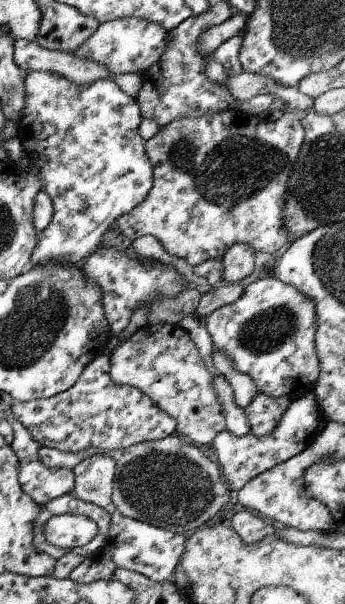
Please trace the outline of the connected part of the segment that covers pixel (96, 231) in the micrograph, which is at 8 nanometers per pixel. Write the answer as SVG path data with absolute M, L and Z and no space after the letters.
M30 71L26 74L26 105L23 113L17 120L16 136L25 148L28 164L32 166L32 173L42 184L42 190L51 198L54 204L54 216L51 218L47 228L38 232L38 242L31 254L31 261L34 265L47 265L48 263L81 263L85 256L92 253L100 246L100 236L112 224L118 220L124 213L130 212L135 206L138 206L144 198L147 197L152 185L154 184L154 168L147 157L145 140L138 134L138 123L141 119L139 105L132 96L127 95L114 81L101 80L92 81L91 83L75 83L67 78L61 77L58 73L48 71Z

